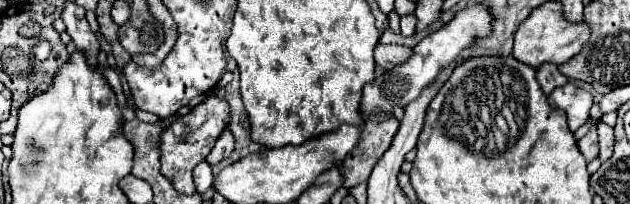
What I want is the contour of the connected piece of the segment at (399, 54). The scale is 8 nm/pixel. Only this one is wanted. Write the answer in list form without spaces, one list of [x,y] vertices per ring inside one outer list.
[[[384,43],[376,45],[376,65],[386,71],[390,71],[390,67],[398,63],[404,63],[408,55],[410,55],[410,47],[404,45],[384,45]]]

